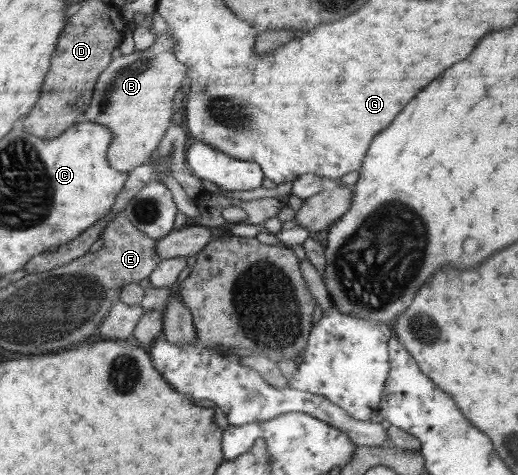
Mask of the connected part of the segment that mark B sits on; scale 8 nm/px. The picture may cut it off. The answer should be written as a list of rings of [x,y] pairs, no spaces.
[[[169,32],[157,35],[155,42],[145,51],[113,58],[97,80],[92,100],[81,120],[108,127],[113,135],[107,161],[120,172],[130,172],[150,159],[174,114],[173,102],[182,88],[187,67],[173,55],[173,37]]]

